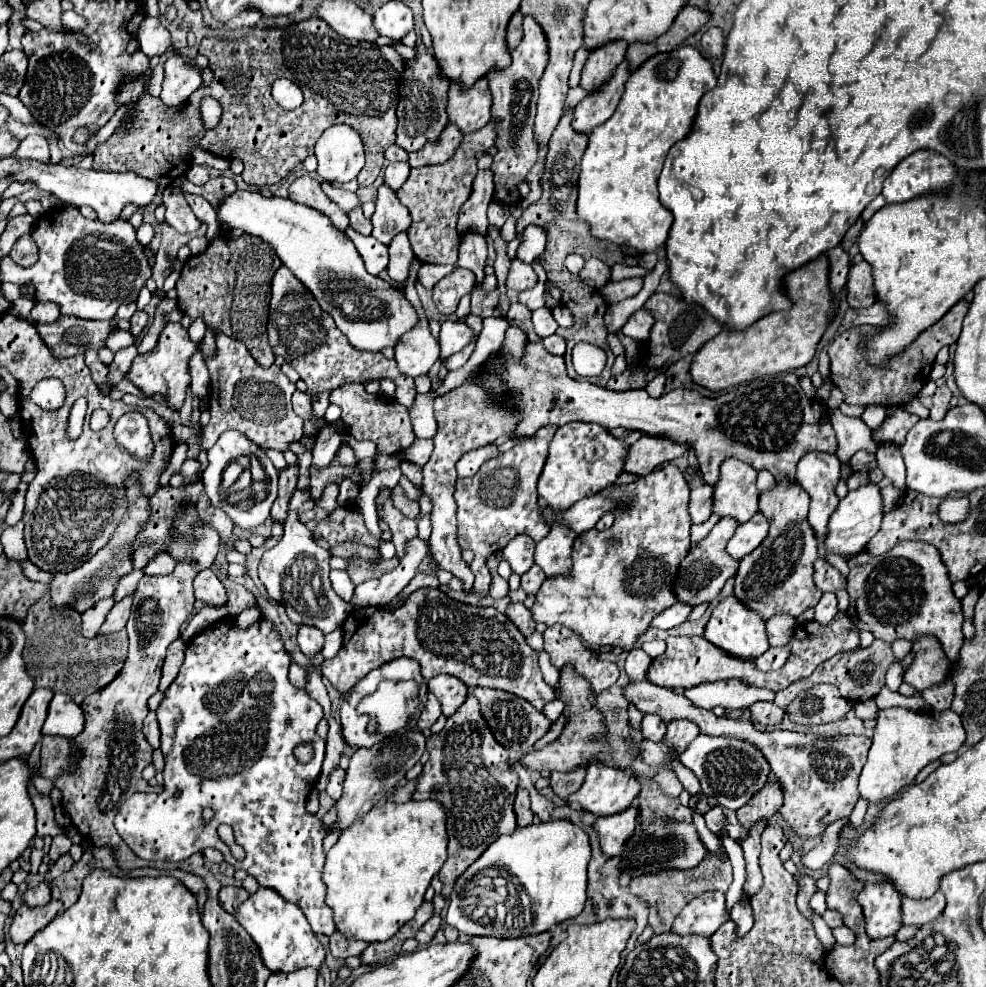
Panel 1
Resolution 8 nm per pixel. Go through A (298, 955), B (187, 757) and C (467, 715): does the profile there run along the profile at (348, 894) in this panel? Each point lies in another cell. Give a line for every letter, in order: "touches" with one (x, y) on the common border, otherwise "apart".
A: apart
B: touches (326, 893)
C: touches (445, 825)

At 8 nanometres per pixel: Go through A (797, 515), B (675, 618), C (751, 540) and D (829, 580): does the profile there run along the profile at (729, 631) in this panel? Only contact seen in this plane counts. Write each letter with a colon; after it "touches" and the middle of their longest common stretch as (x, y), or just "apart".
A: touches (749, 607)
B: apart
C: apart
D: apart

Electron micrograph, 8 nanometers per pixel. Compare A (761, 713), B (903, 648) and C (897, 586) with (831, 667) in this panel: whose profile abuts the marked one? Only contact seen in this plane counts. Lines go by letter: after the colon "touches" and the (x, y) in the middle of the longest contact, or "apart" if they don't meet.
A: touches (778, 705)
B: touches (892, 651)
C: touches (883, 639)

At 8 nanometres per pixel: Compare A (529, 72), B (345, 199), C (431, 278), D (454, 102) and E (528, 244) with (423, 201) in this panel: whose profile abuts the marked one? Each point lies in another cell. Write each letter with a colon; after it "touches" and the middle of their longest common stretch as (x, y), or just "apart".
A: touches (496, 134)
B: apart
C: touches (439, 264)
D: touches (479, 128)
E: apart

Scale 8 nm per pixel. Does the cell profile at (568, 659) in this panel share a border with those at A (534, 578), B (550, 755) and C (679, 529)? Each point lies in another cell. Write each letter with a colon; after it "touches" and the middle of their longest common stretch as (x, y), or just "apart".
A: apart
B: touches (581, 677)
C: touches (574, 632)

